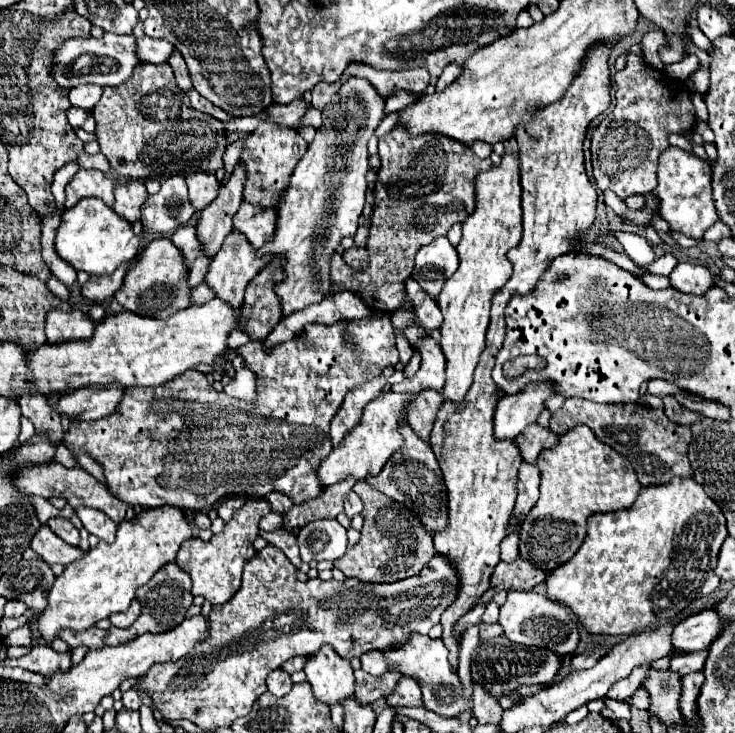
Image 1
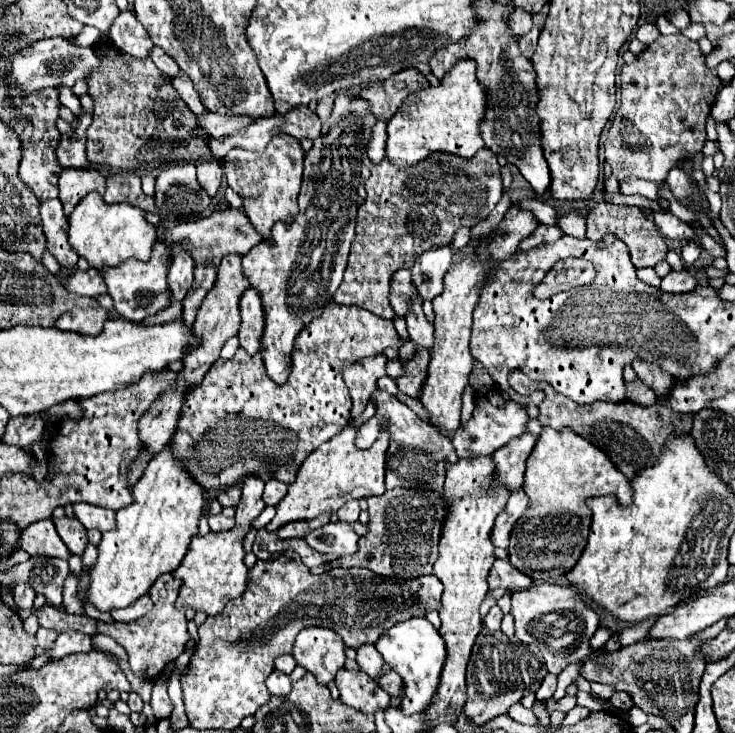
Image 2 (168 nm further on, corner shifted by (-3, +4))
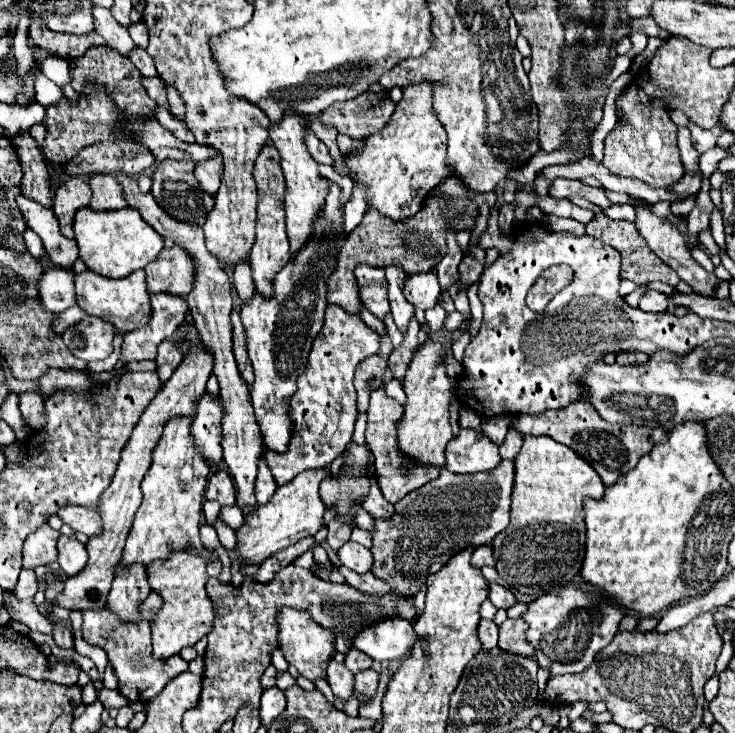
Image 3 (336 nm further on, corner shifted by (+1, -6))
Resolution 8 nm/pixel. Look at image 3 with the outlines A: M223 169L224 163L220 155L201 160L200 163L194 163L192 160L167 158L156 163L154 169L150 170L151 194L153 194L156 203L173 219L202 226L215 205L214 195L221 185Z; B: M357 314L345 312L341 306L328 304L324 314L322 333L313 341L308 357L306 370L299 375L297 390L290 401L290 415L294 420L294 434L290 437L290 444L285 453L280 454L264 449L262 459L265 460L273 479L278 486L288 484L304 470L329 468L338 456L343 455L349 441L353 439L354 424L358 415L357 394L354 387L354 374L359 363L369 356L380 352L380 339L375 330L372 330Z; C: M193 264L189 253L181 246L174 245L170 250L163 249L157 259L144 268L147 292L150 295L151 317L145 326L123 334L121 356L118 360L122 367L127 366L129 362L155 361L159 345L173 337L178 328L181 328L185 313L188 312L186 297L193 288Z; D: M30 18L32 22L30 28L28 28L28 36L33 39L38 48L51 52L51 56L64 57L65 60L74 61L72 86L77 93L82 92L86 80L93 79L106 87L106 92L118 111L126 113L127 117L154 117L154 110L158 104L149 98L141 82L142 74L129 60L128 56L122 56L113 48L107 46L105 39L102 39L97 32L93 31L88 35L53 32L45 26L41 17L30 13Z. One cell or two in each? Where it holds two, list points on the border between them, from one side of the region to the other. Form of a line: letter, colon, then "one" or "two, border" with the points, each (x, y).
A: two, border (196, 163), (193, 168), (195, 179), (204, 190), (213, 195)
B: one
C: two, border (150, 295), (164, 292), (185, 297)
D: two, border (105, 45), (91, 45), (74, 60)

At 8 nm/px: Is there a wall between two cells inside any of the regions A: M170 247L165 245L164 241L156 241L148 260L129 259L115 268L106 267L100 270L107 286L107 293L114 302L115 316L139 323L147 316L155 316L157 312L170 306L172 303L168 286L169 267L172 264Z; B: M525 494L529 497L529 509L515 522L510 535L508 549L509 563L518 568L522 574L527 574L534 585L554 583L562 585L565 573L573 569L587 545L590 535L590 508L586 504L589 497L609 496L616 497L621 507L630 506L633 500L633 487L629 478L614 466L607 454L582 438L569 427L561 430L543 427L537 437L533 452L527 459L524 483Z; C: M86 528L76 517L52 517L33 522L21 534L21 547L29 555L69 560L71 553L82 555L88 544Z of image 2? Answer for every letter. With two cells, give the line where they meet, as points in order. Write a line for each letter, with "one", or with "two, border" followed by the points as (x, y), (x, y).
A: one
B: one
C: two, border (52, 518), (56, 533), (70, 553)

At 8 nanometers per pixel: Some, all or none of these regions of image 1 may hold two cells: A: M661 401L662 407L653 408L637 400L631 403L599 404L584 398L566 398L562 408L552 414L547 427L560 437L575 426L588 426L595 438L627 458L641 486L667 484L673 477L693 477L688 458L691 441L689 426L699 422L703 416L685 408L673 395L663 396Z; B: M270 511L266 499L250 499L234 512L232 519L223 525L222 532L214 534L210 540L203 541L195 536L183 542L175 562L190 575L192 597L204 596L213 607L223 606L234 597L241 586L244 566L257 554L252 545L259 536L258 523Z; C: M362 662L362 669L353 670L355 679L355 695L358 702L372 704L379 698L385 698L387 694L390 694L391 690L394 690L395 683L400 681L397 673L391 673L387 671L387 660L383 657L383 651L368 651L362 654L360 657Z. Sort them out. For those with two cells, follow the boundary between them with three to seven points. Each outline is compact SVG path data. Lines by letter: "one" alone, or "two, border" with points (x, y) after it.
A: two, border (662, 406), (664, 413), (672, 421), (688, 427)
B: one
C: two, border (360, 669), (372, 675), (380, 675), (387, 671)

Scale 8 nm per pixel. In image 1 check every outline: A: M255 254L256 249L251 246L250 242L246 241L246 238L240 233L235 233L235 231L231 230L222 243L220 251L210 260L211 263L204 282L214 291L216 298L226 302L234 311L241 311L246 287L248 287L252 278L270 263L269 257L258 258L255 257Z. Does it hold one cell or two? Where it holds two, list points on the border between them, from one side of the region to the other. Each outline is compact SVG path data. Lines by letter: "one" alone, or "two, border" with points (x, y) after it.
A: one

